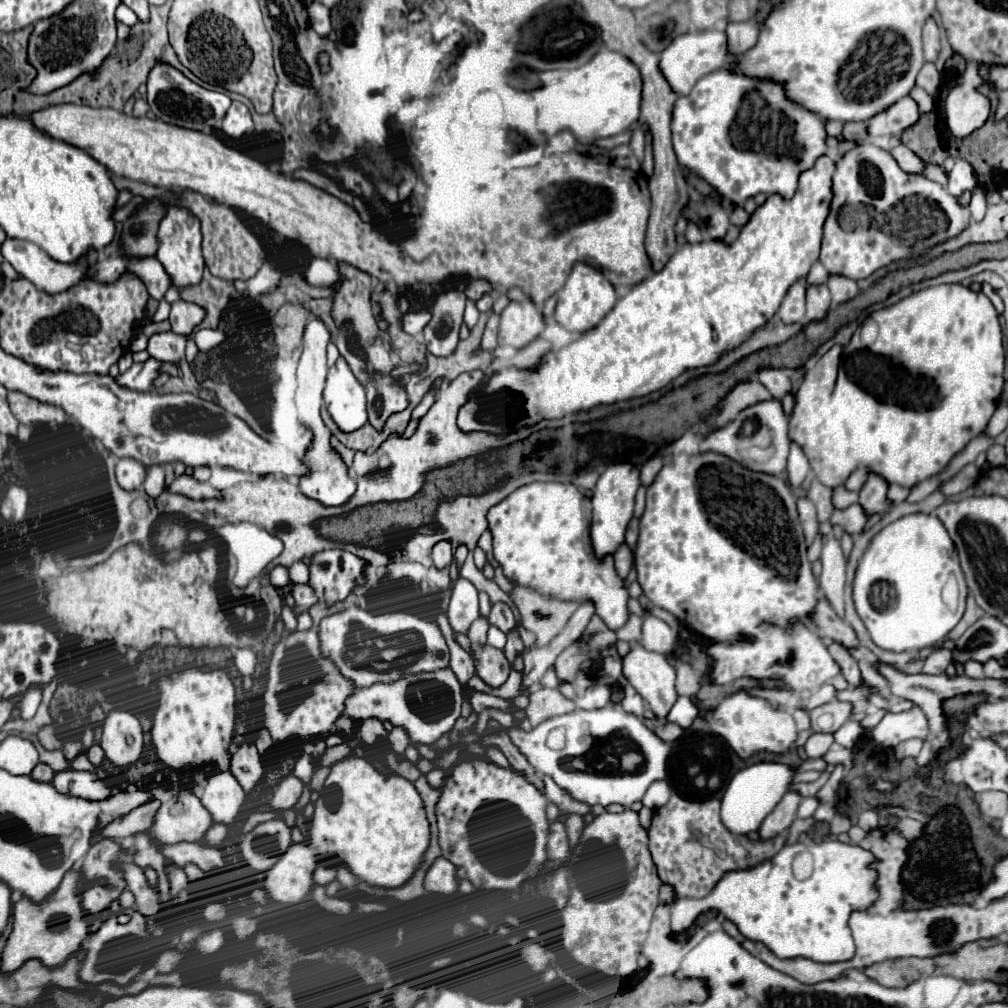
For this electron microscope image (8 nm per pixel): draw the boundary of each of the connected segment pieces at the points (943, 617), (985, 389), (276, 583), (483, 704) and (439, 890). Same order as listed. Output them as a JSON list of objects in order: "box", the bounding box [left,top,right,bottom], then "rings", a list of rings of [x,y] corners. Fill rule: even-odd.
[{"box":[854,514,968,652],"rings":[[[910,514],[880,530],[864,552],[854,578],[854,604],[858,616],[864,620],[874,644],[890,652],[916,652],[944,640],[966,610],[966,596],[968,586],[956,546],[942,520],[934,514]]]},{"box":[790,284,1004,488],"rings":[[[962,284],[932,286],[894,306],[874,312],[872,318],[880,328],[874,344],[862,352],[846,350],[842,362],[842,346],[832,346],[816,366],[804,374],[804,382],[795,396],[790,416],[790,440],[806,452],[816,478],[828,488],[844,484],[861,464],[870,472],[880,474],[888,484],[906,488],[938,474],[986,428],[1004,386],[1002,326],[998,312],[986,294],[974,292]],[[886,358],[902,366],[904,374],[886,382]]]},{"box":[270,566,290,588],"rings":[[[276,566],[276,568],[270,572],[270,584],[272,584],[274,588],[284,588],[288,582],[290,582],[290,578],[288,578],[288,570],[286,570],[284,566]]]},{"box":[470,692,512,712],"rings":[[[470,692],[470,702],[474,712],[482,712],[484,708],[496,708],[502,712],[510,712],[512,710],[512,698],[504,700],[498,696],[490,696],[490,694],[482,694],[482,692]]]},{"box":[424,858,458,894],"rings":[[[438,858],[426,878],[424,878],[424,888],[428,892],[434,892],[434,894],[454,894],[458,890],[458,876],[456,876],[456,866],[446,860],[446,858]]]}]

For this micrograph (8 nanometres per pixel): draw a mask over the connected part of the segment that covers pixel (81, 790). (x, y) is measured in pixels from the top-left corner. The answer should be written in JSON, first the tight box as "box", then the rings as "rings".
{"box":[52,770,112,800],"rings":[[[64,770],[54,776],[52,786],[62,794],[80,796],[84,800],[106,800],[112,796],[112,788],[94,772]]]}

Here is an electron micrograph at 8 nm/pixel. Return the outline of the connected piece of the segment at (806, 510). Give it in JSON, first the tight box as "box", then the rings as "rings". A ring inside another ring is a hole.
{"box":[798,498,818,544],"rings":[[[798,498],[798,514],[800,514],[800,522],[804,528],[804,536],[806,542],[812,544],[812,540],[818,534],[818,520],[816,520],[816,508],[808,498]]]}

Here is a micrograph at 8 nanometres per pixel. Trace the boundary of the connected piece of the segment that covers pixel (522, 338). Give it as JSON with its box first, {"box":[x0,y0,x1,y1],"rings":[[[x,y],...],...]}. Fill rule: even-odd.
{"box":[498,298,544,346],"rings":[[[524,298],[520,302],[510,302],[500,314],[500,330],[498,344],[500,346],[526,346],[544,330],[544,316],[536,308],[532,298]]]}

